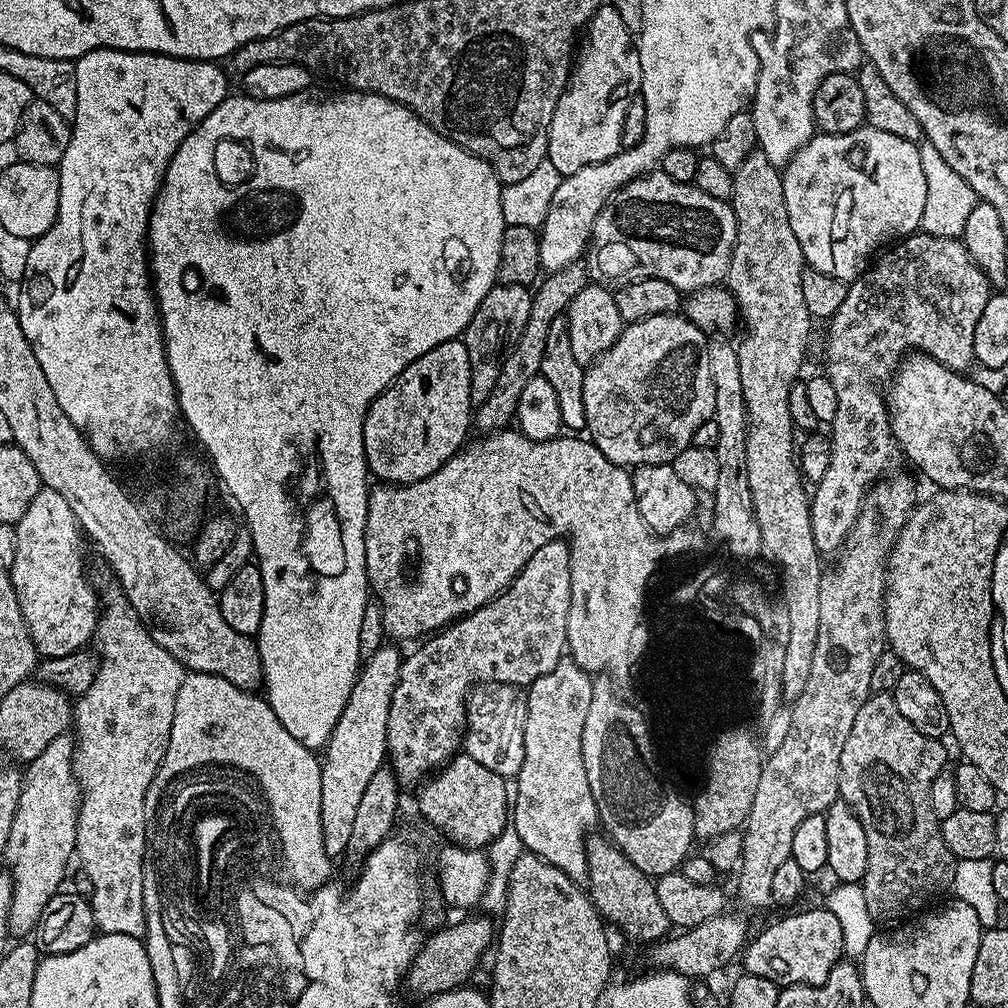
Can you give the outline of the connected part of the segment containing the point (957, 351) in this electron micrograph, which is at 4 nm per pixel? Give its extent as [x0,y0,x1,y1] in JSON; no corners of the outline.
[810,231,990,554]

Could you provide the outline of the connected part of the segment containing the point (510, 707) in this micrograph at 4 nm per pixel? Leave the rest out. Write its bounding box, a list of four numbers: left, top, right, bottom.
[463,684,528,778]

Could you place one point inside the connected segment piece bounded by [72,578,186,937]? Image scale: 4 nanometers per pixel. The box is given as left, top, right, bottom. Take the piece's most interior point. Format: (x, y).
(121, 725)

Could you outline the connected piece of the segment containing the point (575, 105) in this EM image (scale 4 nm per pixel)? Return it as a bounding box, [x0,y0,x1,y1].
[547,2,641,174]

